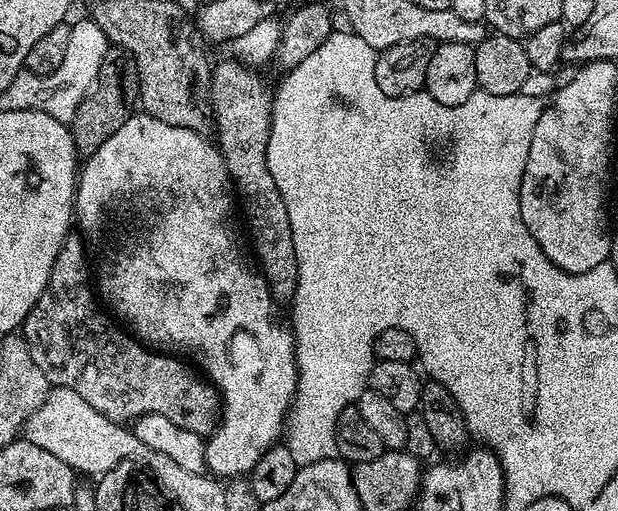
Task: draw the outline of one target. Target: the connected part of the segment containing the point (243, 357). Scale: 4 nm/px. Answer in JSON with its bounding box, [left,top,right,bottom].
[73,113,298,481]

